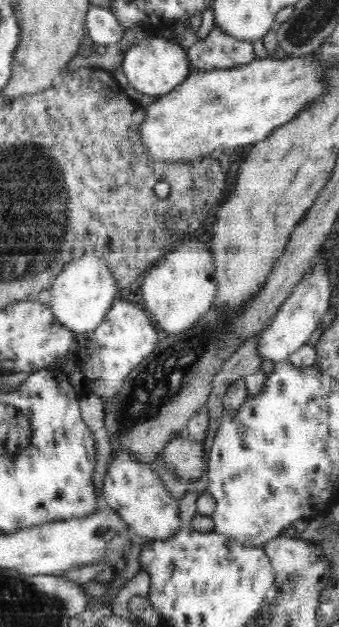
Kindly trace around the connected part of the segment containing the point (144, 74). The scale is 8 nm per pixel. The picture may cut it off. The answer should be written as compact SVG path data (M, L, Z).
M149 35L147 40L136 43L124 52L121 69L134 89L152 97L170 93L180 83L186 81L194 69L189 61L189 55L182 45L176 41L167 41L158 35Z

